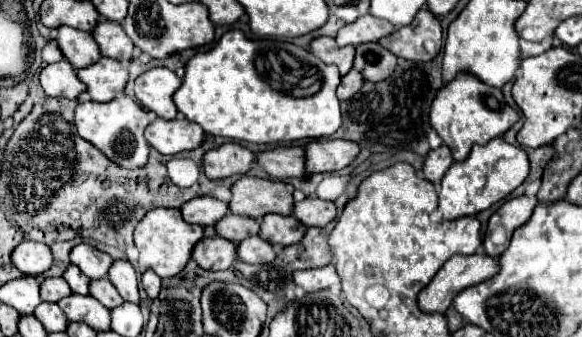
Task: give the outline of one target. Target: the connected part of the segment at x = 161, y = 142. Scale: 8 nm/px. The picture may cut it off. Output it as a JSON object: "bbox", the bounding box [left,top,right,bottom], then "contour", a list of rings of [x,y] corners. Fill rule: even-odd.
{"bbox":[146,119,204,155],"contour":[[[154,119],[146,127],[146,141],[162,155],[178,155],[202,145],[204,129],[188,119]]]}

